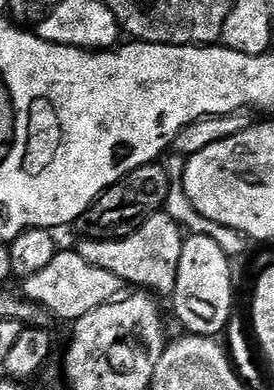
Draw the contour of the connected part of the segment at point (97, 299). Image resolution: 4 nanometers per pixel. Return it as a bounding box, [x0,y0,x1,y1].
[21,249,125,324]

